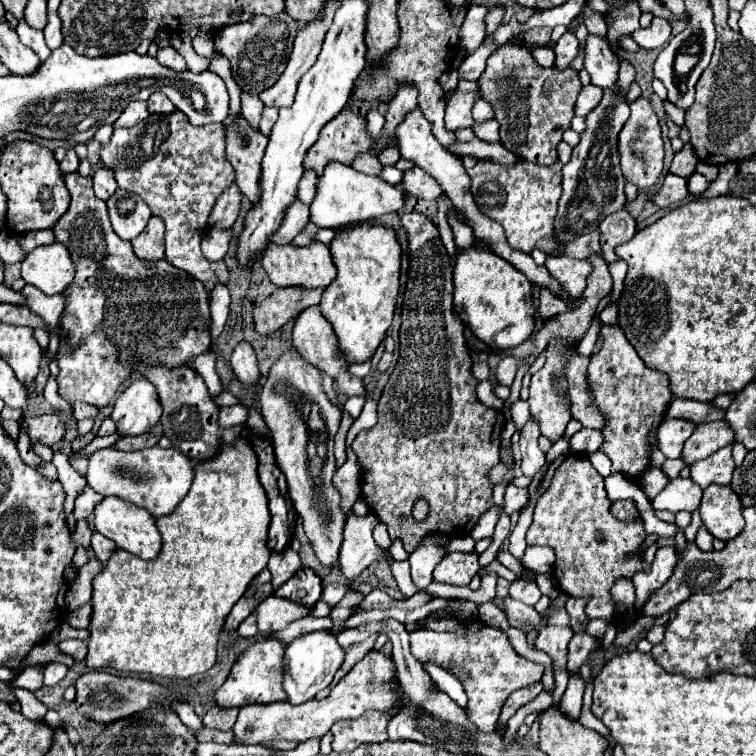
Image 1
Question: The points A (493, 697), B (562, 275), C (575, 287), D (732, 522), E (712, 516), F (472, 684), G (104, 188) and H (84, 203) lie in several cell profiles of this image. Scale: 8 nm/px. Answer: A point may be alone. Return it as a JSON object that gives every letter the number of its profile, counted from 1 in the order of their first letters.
{"A":1,"B":2,"C":2,"D":3,"E":3,"F":1,"G":4,"H":5}

